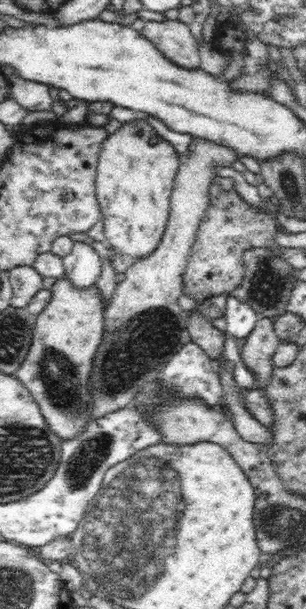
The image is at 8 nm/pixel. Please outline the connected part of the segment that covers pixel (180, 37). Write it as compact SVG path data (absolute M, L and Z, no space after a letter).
M146 21L142 35L157 46L158 51L182 68L199 68L201 56L196 38L182 21Z

